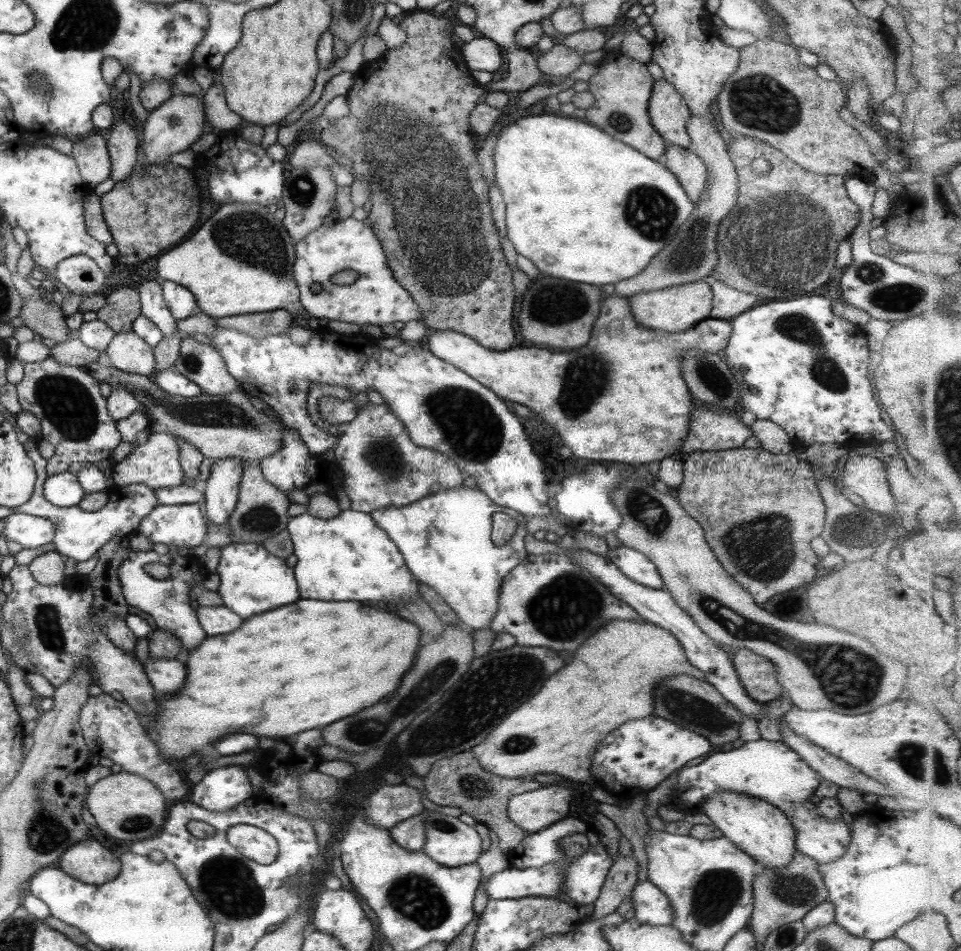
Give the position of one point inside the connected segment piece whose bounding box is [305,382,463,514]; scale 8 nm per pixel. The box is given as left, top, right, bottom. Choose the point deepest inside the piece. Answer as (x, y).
(380, 466)

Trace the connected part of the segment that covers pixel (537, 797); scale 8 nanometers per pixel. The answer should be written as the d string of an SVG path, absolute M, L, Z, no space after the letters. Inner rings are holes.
M568 785L539 787L516 794L506 807L508 820L525 834L534 834L567 817L573 791Z

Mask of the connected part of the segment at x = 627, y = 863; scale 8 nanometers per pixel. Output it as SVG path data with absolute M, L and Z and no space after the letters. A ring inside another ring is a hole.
M617 854L612 861L603 886L595 901L593 901L593 911L586 920L603 918L607 914L613 913L616 908L630 898L638 874L638 865L635 857L623 857Z

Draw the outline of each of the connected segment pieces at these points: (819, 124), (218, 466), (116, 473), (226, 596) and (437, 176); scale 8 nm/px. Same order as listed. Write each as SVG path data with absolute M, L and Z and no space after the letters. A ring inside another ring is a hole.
M763 38L763 40L755 40L749 45L745 45L738 49L739 58L737 60L737 66L735 66L735 72L723 82L721 90L717 94L717 112L719 112L719 120L723 124L723 128L732 135L742 135L751 139L759 140L760 142L767 143L769 146L777 149L783 153L787 158L791 159L795 164L801 166L801 168L807 169L815 174L835 174L841 178L867 178L869 182L873 183L875 175L873 175L873 166L875 166L875 159L871 155L869 145L863 143L860 134L853 129L850 125L847 125L839 117L839 108L843 108L845 105L846 93L842 87L842 83L835 81L827 82L821 79L813 67L808 67L799 61L797 57L796 48L791 45L783 44L781 42L774 41L769 38Z
M225 457L210 467L201 507L207 519L215 525L227 524L227 518L235 508L242 462L239 457Z
M151 432L143 445L134 446L121 462L112 468L109 478L115 488L131 484L143 484L151 489L173 488L183 482L183 474L177 457L177 441L169 433Z
M231 542L221 547L215 572L219 578L216 592L221 597L222 606L227 606L241 618L251 618L299 598L291 567L285 566L283 559L269 554L261 543Z
M409 11L409 14L399 20L397 25L405 31L405 42L397 48L386 48L379 59L365 61L362 72L353 74L353 84L345 94L348 115L330 120L325 128L316 134L316 140L331 146L335 152L349 158L352 162L353 178L363 179L369 183L370 198L368 200L371 202L371 209L367 220L370 222L373 234L381 242L383 252L387 254L385 260L389 260L387 267L391 269L391 275L395 276L395 281L401 284L401 288L405 289L416 305L421 308L419 319L423 320L429 328L433 326L435 331L451 330L474 339L479 346L489 350L507 350L515 340L515 332L511 326L513 306L515 306L511 268L502 252L499 234L495 234L495 226L491 224L491 210L489 210L491 206L487 202L488 186L485 186L485 182L481 180L481 170L478 161L475 162L477 151L472 149L475 134L468 128L469 113L479 103L479 96L487 90L470 76L470 70L460 54L460 48L451 42L453 26L447 18L435 17L431 11Z

